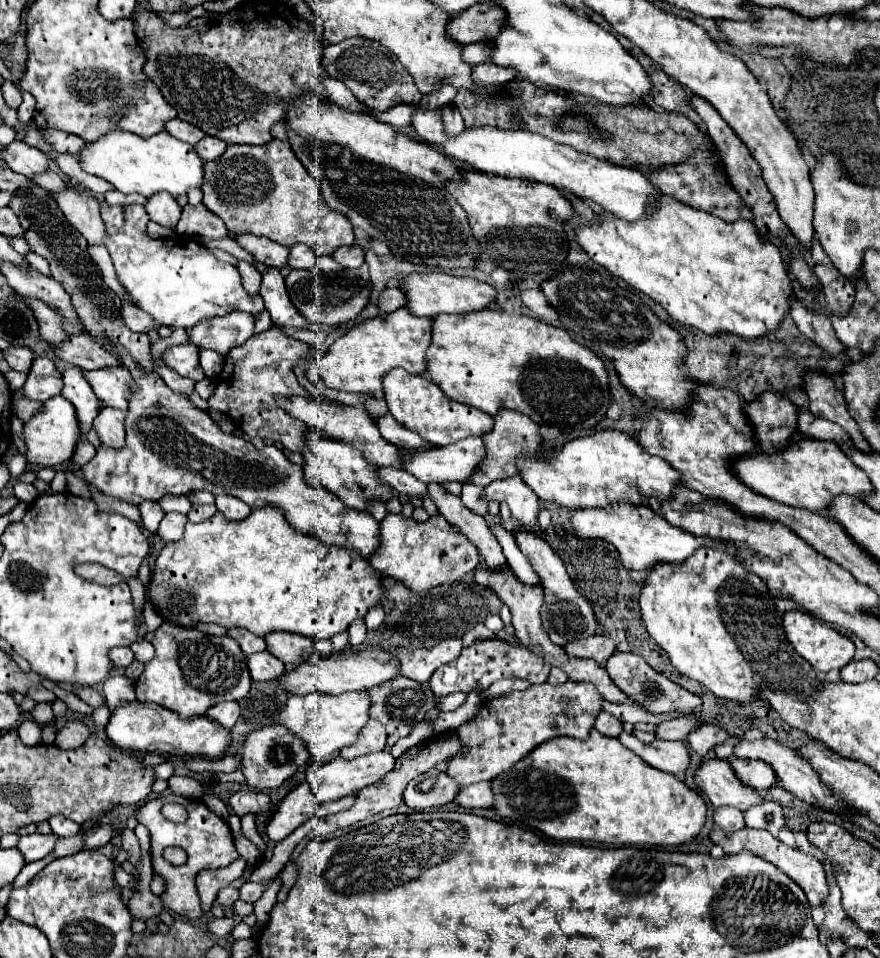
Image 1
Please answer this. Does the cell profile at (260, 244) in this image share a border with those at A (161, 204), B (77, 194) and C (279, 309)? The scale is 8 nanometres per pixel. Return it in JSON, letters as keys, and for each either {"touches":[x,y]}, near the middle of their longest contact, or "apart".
{"A":"apart","B":"apart","C":{"touches":[277,269]}}

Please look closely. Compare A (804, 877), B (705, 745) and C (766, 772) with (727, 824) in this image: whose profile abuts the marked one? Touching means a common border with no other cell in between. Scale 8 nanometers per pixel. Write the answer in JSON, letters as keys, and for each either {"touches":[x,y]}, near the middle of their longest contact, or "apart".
{"A":{"touches":[722,829]},"B":"apart","C":"apart"}

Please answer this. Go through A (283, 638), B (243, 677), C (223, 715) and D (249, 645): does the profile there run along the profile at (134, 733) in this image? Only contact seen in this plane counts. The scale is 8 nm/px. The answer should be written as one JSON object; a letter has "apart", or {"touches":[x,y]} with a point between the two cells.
{"A":"apart","B":{"touches":[169,709]},"C":{"touches":[217,722]},"D":"apart"}

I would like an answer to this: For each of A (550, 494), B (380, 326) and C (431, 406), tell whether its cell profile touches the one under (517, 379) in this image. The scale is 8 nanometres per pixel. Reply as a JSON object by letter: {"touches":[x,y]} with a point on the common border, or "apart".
{"A":{"touches":[581,436]},"B":{"touches":[429,346]},"C":{"touches":[454,399]}}

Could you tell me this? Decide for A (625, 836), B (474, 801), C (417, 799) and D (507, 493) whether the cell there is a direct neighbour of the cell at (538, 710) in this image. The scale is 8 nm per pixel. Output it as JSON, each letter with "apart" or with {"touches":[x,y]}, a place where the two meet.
{"A":{"touches":[540,745]},"B":{"touches":[475,783]},"C":{"touches":[453,779]},"D":"apart"}

